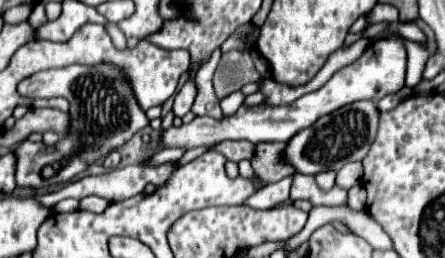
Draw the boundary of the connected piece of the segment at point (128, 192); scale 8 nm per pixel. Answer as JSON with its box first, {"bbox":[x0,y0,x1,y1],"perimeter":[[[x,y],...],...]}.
{"bbox":[39,163,175,207],"perimeter":[[[165,163],[165,165],[155,167],[155,169],[143,167],[143,165],[129,165],[129,167],[125,167],[125,169],[113,169],[113,171],[103,173],[103,175],[89,175],[89,177],[83,177],[83,179],[79,179],[79,181],[75,181],[75,183],[65,185],[65,187],[59,189],[59,191],[53,191],[53,193],[49,193],[49,195],[39,197],[39,203],[47,205],[47,207],[55,207],[61,199],[67,199],[67,197],[83,199],[83,197],[87,197],[87,195],[99,195],[99,197],[105,197],[107,201],[127,199],[127,197],[131,197],[133,193],[141,193],[149,183],[151,183],[151,185],[161,185],[165,179],[169,179],[169,175],[173,173],[173,169],[175,169],[173,163]]]}

